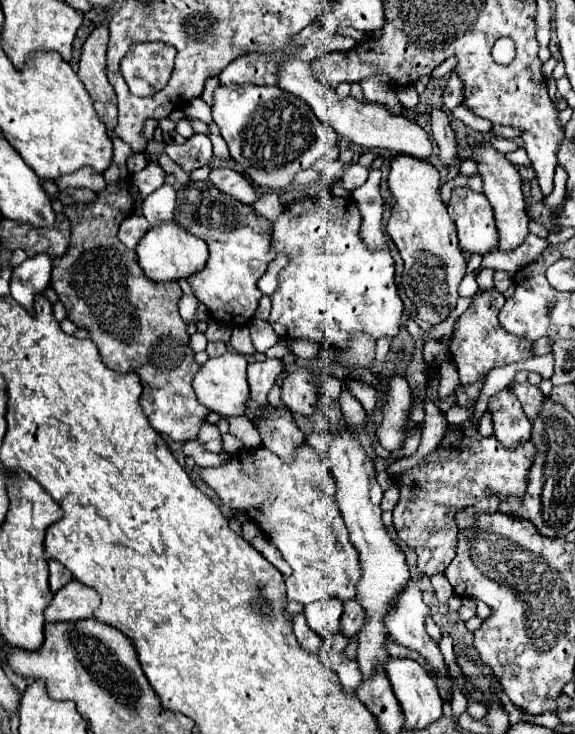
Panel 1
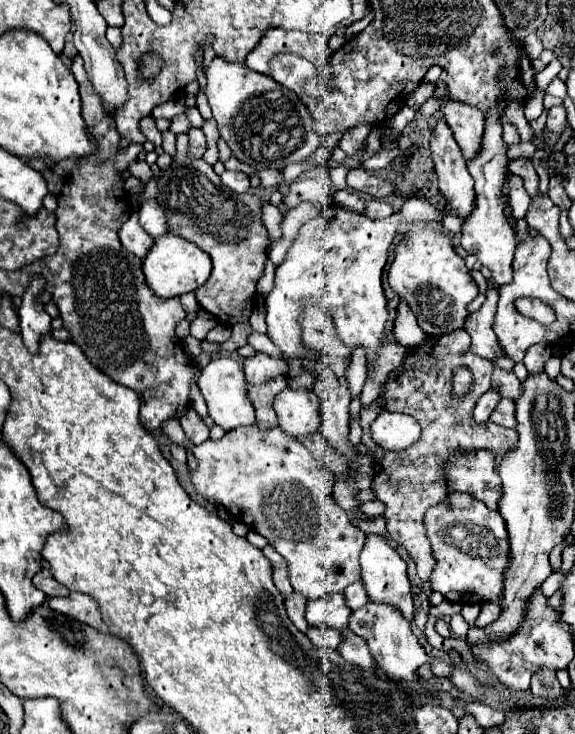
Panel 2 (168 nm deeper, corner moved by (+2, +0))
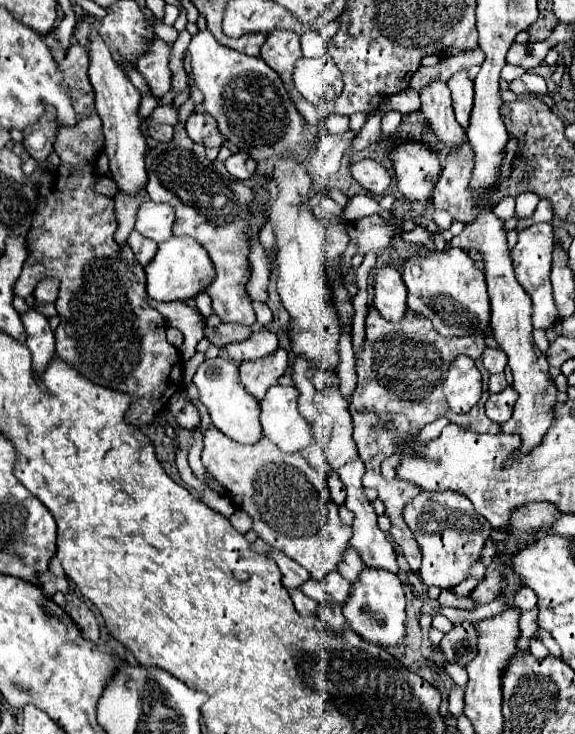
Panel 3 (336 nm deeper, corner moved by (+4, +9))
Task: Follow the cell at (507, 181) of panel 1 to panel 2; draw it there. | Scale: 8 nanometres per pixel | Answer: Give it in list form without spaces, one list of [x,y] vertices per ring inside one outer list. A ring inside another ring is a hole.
[[[447,100],[447,104],[443,106],[443,114],[455,134],[455,140],[463,150],[465,160],[475,158],[481,148],[485,114],[481,114],[481,110],[477,110],[475,106],[457,100]]]

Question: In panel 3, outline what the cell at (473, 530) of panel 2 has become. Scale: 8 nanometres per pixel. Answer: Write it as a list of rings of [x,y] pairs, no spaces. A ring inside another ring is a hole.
[[[425,491],[415,497],[415,501],[407,503],[403,517],[423,551],[423,565],[419,575],[427,587],[435,585],[441,589],[451,589],[467,579],[493,531],[489,521],[475,513],[471,501],[463,493],[455,491]]]

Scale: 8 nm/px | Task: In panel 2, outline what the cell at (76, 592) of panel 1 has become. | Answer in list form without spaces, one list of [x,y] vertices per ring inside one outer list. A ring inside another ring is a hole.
[[[71,592],[67,598],[49,598],[49,608],[57,610],[61,614],[67,614],[75,620],[81,620],[95,630],[101,630],[101,614],[97,610],[97,602],[81,592]]]

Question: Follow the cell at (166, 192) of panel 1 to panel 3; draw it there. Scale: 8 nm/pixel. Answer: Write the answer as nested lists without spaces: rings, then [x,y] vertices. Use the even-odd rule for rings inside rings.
[[[145,201],[139,211],[137,211],[137,223],[135,229],[153,239],[155,243],[165,241],[167,237],[171,237],[171,225],[175,221],[175,213],[171,209],[171,205],[165,203],[155,203],[155,201]]]

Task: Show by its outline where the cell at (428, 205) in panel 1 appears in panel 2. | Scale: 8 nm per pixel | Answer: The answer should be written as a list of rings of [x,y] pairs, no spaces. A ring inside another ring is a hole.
[[[421,222],[421,224],[413,224],[411,232],[397,244],[395,248],[395,260],[389,268],[389,284],[391,288],[399,294],[399,298],[403,298],[411,312],[415,314],[419,326],[429,334],[449,334],[451,330],[461,330],[465,326],[465,318],[467,318],[467,304],[475,300],[475,296],[479,294],[479,288],[475,284],[475,280],[471,278],[469,268],[465,266],[463,258],[455,254],[453,244],[449,240],[449,234],[443,232],[441,228],[437,228],[435,224],[429,222]]]

